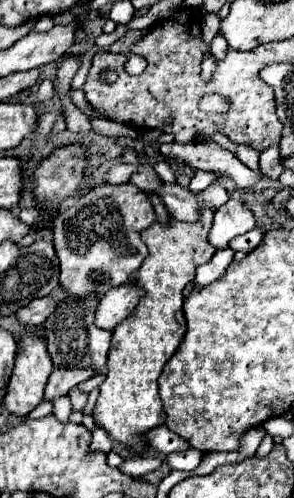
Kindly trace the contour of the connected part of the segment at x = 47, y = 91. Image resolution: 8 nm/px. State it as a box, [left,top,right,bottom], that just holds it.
[38,80,56,102]

